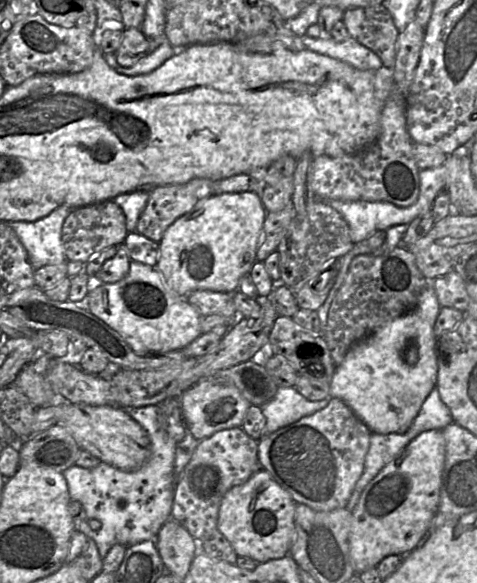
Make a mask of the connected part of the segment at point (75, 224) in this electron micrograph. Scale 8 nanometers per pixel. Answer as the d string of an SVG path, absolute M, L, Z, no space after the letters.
M114 200L73 209L62 227L62 242L68 261L87 263L110 246L124 244L128 231L126 216Z

